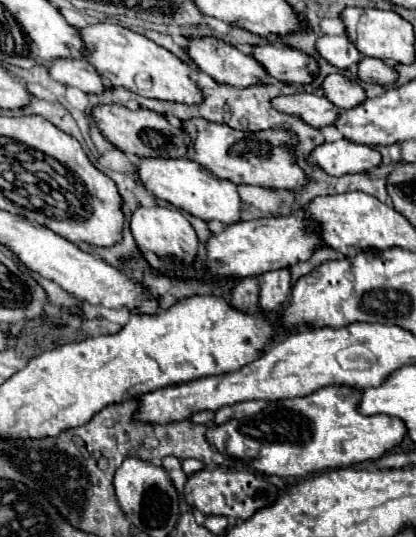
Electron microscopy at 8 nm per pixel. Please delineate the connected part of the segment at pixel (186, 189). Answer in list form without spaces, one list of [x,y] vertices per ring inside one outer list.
[[[140,158],[136,164],[136,174],[156,198],[166,200],[192,216],[202,220],[220,220],[226,224],[240,220],[242,200],[238,198],[236,184],[212,176],[212,172],[208,172],[204,166],[188,158]]]

